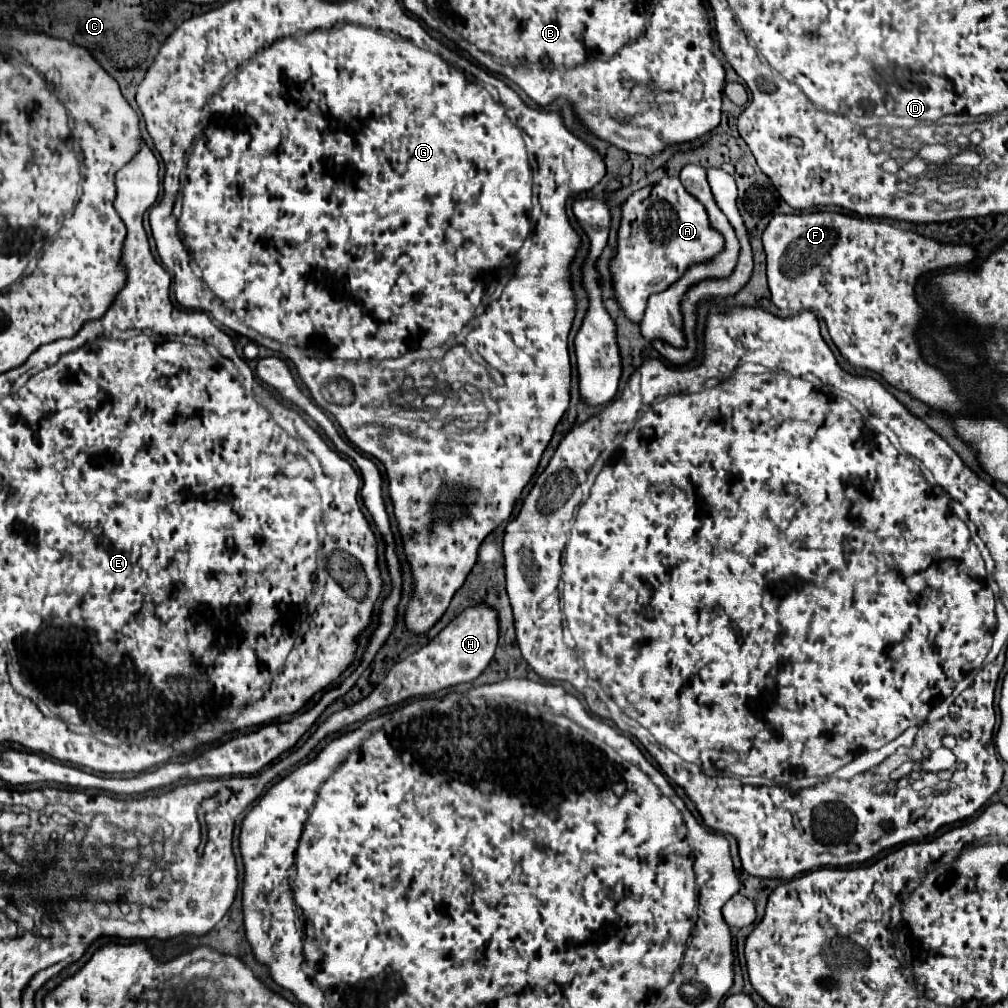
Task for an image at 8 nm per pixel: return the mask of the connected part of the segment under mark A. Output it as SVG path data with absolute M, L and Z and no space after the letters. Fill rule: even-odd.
M665 177L653 187L635 191L623 205L619 249L611 259L613 287L625 315L639 323L647 297L667 289L693 263L709 261L723 249L723 237L711 231L705 207L691 197L679 177Z

